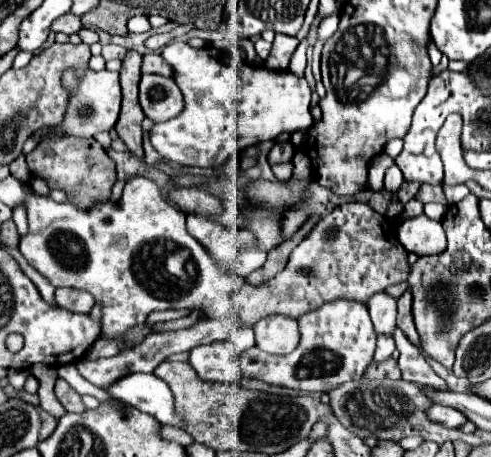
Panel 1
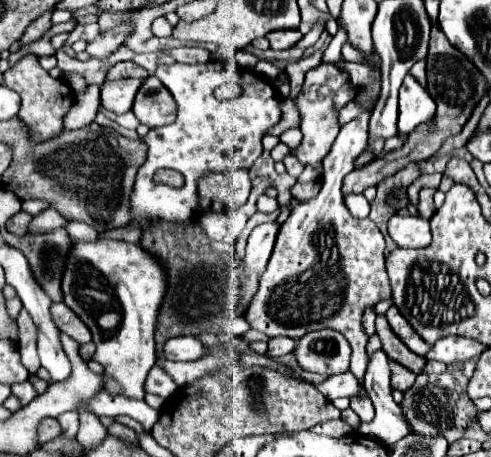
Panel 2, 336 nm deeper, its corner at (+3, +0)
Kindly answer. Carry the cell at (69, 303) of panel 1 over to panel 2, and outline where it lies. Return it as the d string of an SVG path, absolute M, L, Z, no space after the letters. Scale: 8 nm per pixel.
M53 303L51 305L51 317L55 325L67 333L75 341L91 341L91 331L85 327L85 323L65 305L65 303Z

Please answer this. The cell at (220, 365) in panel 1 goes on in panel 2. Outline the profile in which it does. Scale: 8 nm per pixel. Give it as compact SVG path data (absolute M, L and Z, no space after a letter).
M173 337L165 343L163 353L169 361L197 361L205 355L205 347L195 337Z

